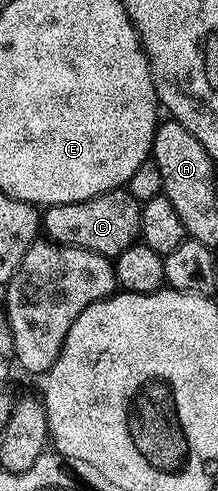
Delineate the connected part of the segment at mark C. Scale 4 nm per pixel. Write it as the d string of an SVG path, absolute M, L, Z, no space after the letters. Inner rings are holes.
M126 187L115 188L81 202L50 205L42 213L41 228L46 239L51 242L114 258L139 240L142 209L143 205L127 192Z

